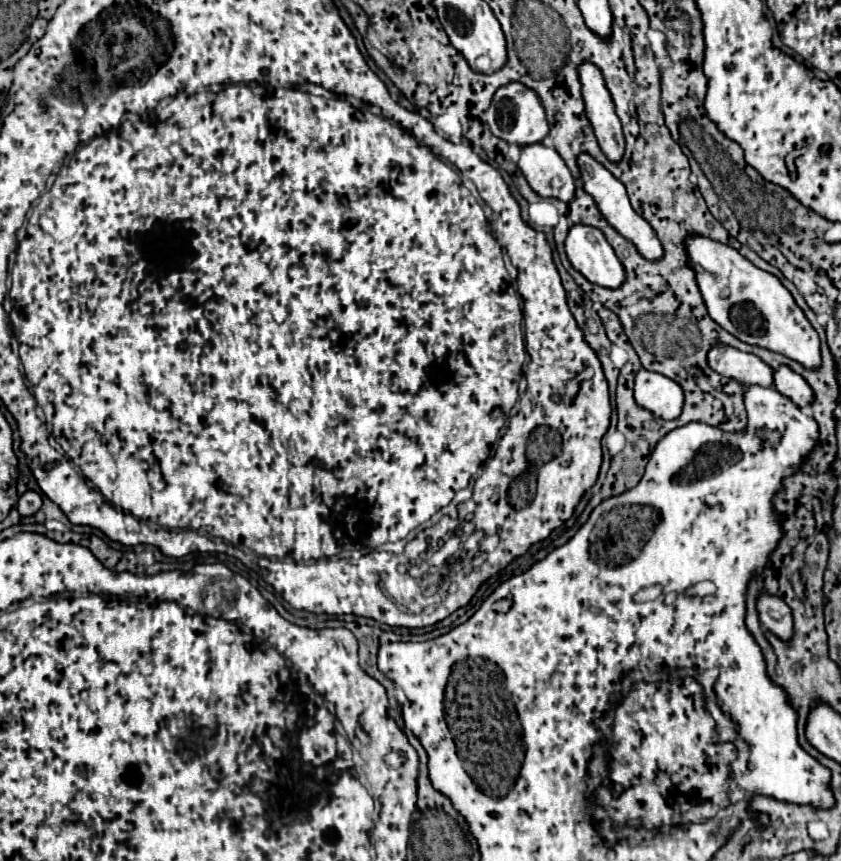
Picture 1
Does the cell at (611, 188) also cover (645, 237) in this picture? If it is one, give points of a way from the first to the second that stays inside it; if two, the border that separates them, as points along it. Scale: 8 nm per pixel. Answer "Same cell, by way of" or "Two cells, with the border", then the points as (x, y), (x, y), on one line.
Same cell, by way of (620, 216)

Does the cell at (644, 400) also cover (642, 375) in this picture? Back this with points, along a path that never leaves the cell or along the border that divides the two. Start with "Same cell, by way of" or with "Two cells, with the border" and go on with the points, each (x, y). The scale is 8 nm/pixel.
Same cell, by way of (642, 389)

